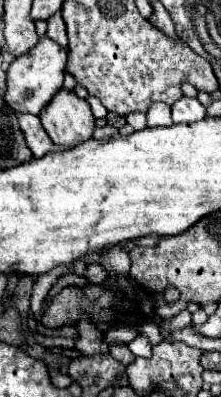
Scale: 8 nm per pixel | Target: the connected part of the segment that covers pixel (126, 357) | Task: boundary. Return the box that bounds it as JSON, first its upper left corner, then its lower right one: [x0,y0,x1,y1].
[109,344,135,364]

